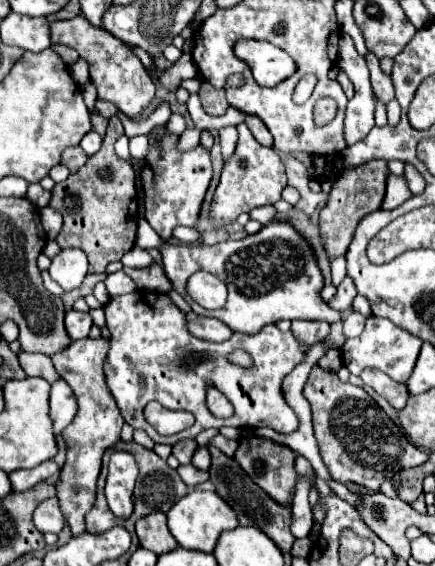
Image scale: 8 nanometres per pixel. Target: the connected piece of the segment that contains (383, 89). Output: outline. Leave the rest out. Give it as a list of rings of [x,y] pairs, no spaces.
[[[366,53],[366,61],[368,61],[368,69],[370,69],[370,77],[372,77],[372,87],[374,87],[374,93],[380,97],[380,101],[390,103],[394,99],[394,87],[392,87],[392,81],[390,81],[390,75],[384,73],[380,69],[380,61],[374,53]]]

